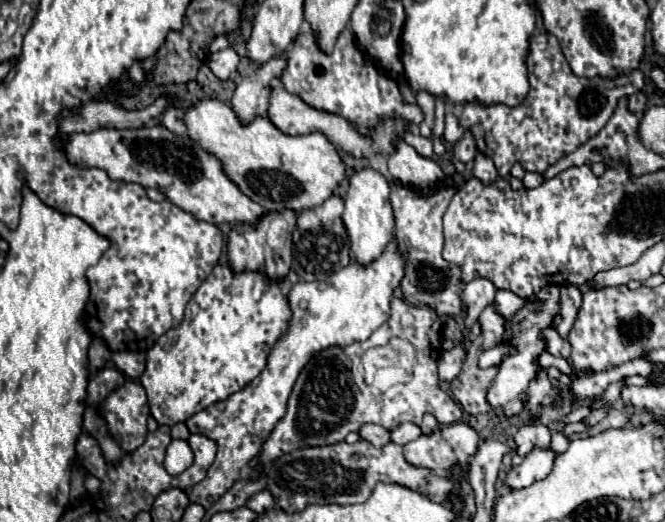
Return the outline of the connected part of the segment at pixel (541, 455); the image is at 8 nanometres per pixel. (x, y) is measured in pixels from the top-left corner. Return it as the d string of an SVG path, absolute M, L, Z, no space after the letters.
M533 448L525 460L507 474L507 486L525 488L537 480L543 480L551 472L555 456L557 454L551 448Z

